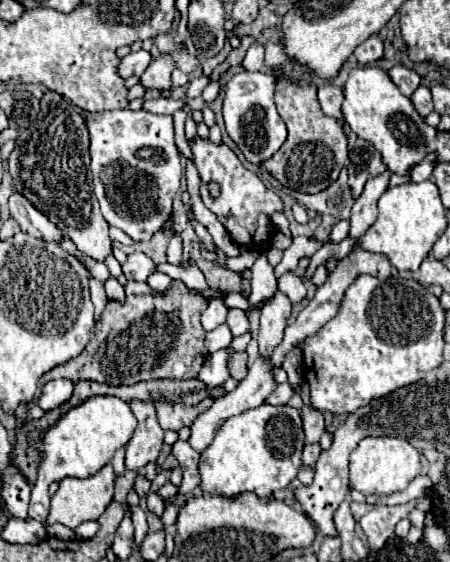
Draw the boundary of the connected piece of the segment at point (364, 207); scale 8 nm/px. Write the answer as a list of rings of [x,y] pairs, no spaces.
[[[386,170],[382,176],[378,178],[372,178],[362,196],[354,202],[352,206],[352,216],[350,216],[350,232],[348,236],[350,238],[360,238],[362,234],[366,234],[366,230],[376,222],[376,216],[378,216],[378,208],[376,208],[376,202],[378,198],[386,192],[388,188],[388,178],[390,178],[390,170]]]

